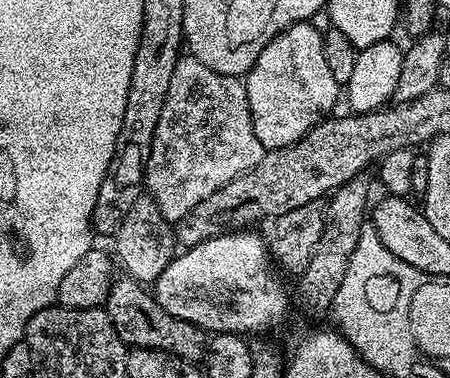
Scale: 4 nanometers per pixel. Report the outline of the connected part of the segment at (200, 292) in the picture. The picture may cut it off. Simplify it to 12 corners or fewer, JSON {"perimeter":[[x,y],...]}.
{"perimeter":[[259,233],[189,246],[154,284],[170,316],[260,334],[288,294]]}

